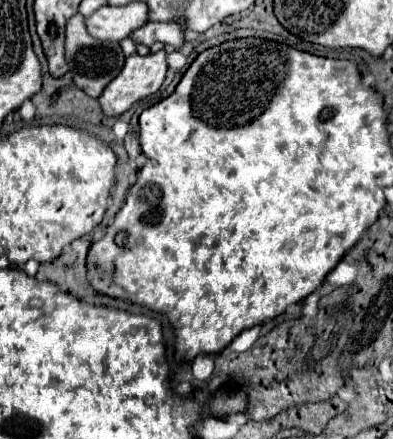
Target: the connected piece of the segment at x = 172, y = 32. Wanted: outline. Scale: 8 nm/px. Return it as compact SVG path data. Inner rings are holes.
M146 22L142 28L134 30L130 38L136 44L152 46L154 42L162 42L180 48L184 44L184 30L176 22Z

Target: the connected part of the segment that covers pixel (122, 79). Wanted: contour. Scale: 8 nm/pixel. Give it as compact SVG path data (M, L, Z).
M160 50L148 56L130 56L122 72L104 88L98 102L104 116L120 116L126 112L134 102L154 94L164 78L166 78L166 52Z

